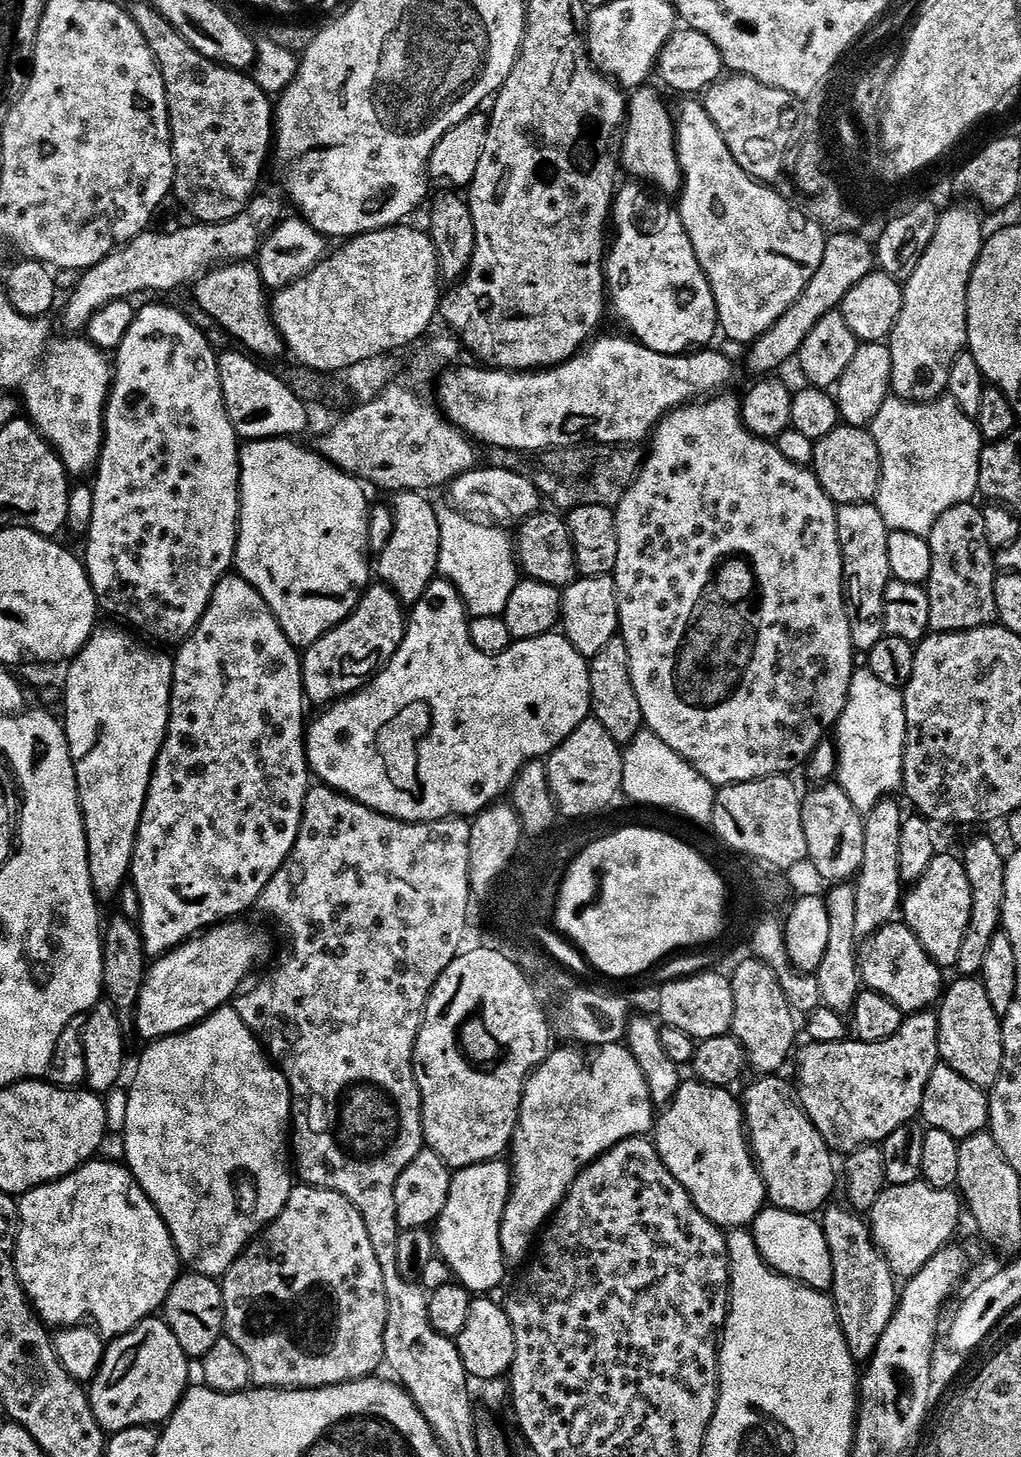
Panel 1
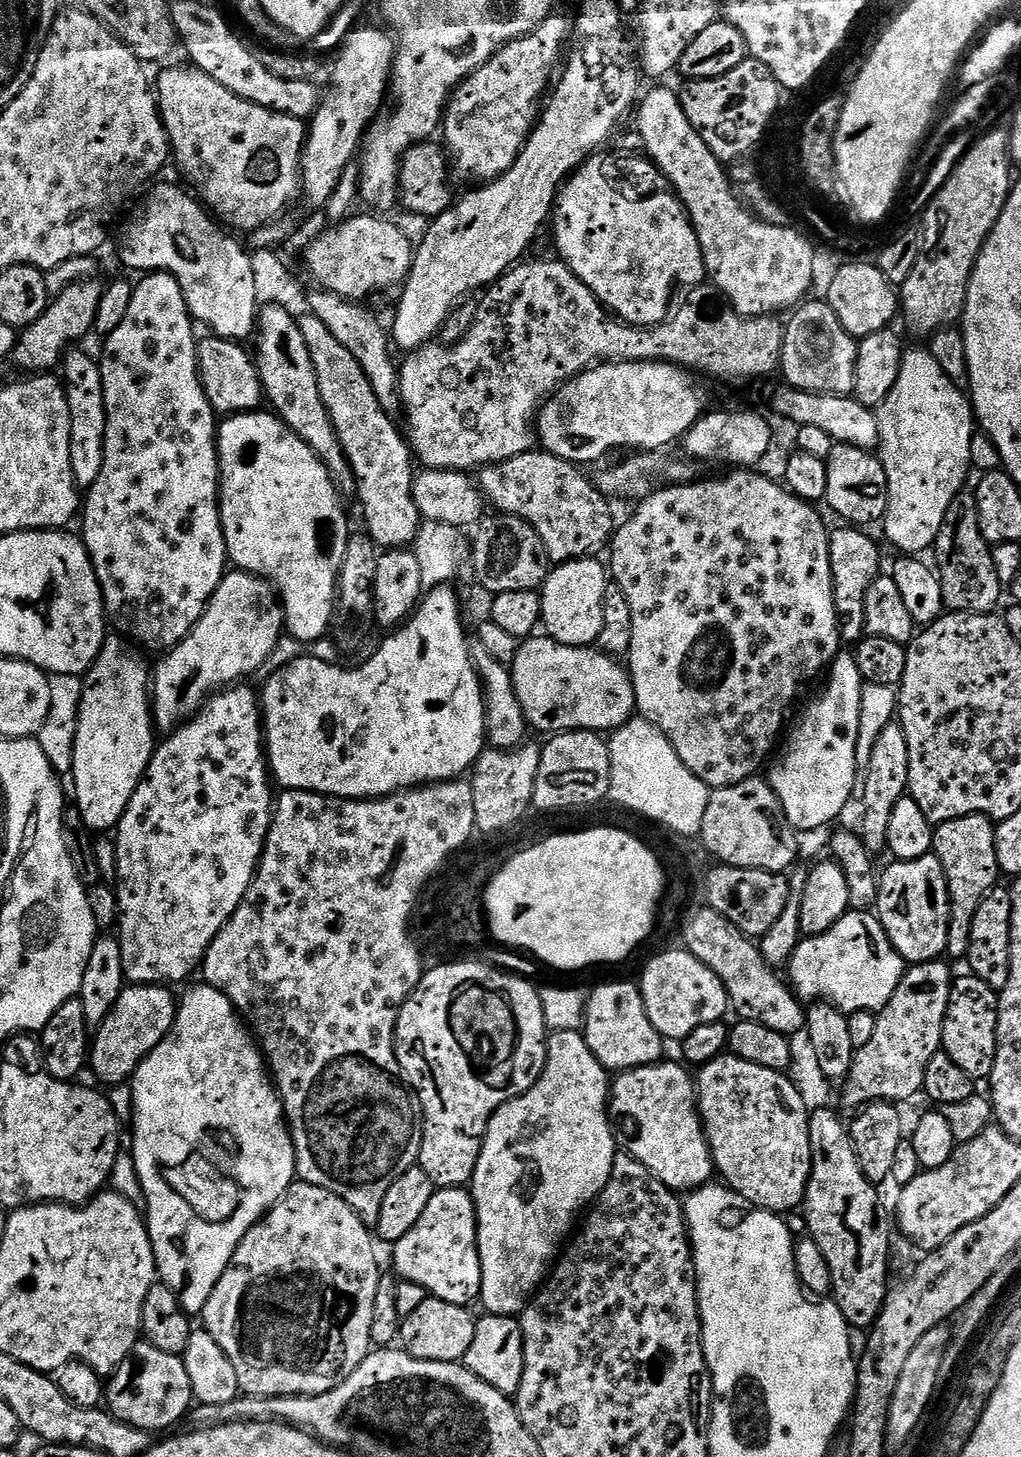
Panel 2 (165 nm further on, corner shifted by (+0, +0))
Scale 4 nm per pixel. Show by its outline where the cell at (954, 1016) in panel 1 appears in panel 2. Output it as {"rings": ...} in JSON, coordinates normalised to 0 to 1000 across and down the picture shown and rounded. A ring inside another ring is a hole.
{"rings":[[[947,668],[935,673],[932,677],[932,684],[925,702],[924,721],[928,722],[933,729],[938,731],[953,742],[967,742],[976,732],[976,721],[981,716],[981,686],[976,679],[972,678],[955,668]]]}

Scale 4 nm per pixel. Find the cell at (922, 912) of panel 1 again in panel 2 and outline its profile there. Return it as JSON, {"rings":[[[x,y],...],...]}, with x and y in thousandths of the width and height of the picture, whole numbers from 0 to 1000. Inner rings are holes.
{"rings":[[[910,586],[898,590],[878,590],[866,599],[861,599],[860,605],[860,628],[872,647],[882,658],[890,662],[910,662],[913,659],[922,658],[929,651],[929,636],[932,634],[933,618],[930,617],[929,603],[921,590],[916,586]]]}

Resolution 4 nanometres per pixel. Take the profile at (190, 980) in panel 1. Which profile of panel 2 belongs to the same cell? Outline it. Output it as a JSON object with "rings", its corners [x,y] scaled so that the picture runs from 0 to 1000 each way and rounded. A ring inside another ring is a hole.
{"rings":[[[135,675],[122,677],[112,693],[88,717],[88,733],[91,733],[106,744],[128,742],[133,732],[169,708],[174,695],[174,686],[164,677],[156,675]]]}

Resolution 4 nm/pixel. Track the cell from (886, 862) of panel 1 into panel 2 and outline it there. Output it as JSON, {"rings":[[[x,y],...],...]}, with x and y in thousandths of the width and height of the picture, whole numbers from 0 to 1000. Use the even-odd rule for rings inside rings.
{"rings":[[[873,496],[858,507],[858,511],[849,518],[850,533],[844,535],[844,548],[848,555],[847,568],[844,570],[845,577],[850,581],[869,580],[872,561],[876,559],[876,553],[889,543],[889,532],[891,531],[891,512],[887,509],[887,504],[881,496]]]}

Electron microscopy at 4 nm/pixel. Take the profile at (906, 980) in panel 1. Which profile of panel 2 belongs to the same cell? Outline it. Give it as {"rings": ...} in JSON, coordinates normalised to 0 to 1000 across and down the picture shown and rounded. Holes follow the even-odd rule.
{"rings":[[[833,625],[812,640],[785,644],[776,656],[775,666],[774,675],[785,686],[818,689],[828,696],[858,696],[861,692],[869,693],[884,675],[887,660],[872,647],[861,628]]]}

